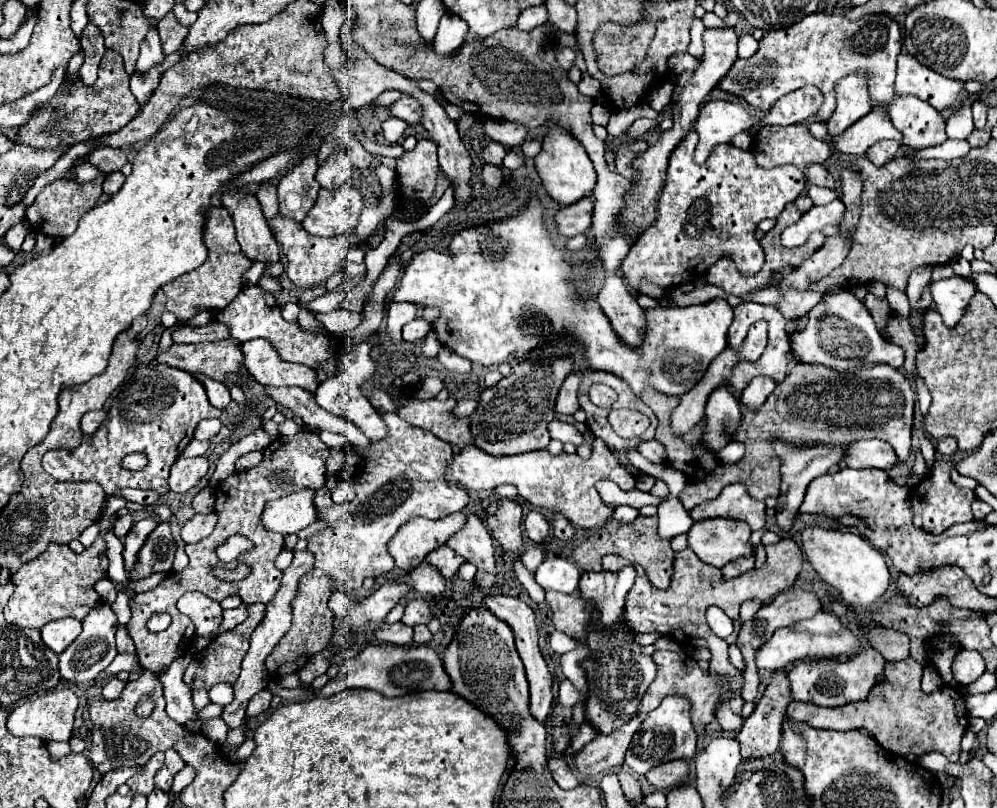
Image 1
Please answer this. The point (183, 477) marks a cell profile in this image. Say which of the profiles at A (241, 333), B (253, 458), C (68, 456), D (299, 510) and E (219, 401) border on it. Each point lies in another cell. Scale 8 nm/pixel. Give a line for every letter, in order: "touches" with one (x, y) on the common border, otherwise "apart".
A: apart
B: apart
C: touches (170, 471)
D: apart
E: apart

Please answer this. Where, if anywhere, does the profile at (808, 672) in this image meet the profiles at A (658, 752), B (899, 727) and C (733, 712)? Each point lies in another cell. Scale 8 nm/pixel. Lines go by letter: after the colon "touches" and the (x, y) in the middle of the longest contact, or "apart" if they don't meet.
A: apart
B: touches (829, 706)
C: apart

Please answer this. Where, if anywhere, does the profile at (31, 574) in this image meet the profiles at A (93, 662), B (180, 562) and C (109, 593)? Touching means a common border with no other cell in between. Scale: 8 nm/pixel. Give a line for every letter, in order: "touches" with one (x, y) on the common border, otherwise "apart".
A: touches (90, 609)
B: apart
C: touches (95, 590)

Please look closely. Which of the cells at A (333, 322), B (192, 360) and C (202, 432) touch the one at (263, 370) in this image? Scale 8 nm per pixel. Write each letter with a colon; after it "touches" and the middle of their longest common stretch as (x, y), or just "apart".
A: apart
B: touches (242, 355)
C: apart

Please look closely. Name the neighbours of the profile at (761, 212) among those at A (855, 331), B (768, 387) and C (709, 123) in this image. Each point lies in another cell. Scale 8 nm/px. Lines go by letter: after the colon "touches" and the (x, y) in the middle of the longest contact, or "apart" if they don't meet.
A: apart
B: apart
C: touches (711, 150)

